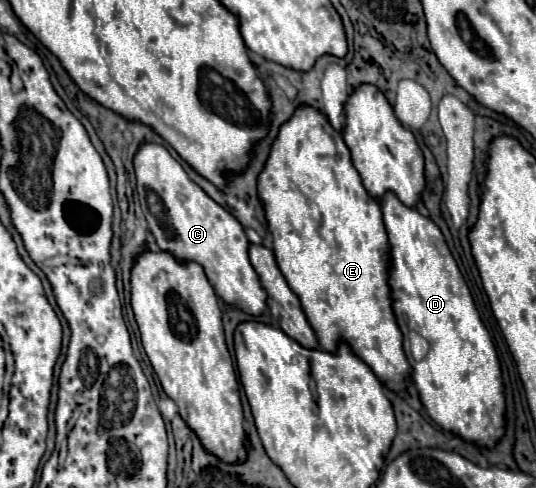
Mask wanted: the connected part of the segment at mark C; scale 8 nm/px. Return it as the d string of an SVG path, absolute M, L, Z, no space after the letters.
M140 144L134 156L134 172L142 212L158 248L172 252L180 260L202 264L210 284L224 302L260 316L266 306L266 290L250 264L250 242L242 224L226 208L214 202L198 184L194 184L184 168L160 144Z

